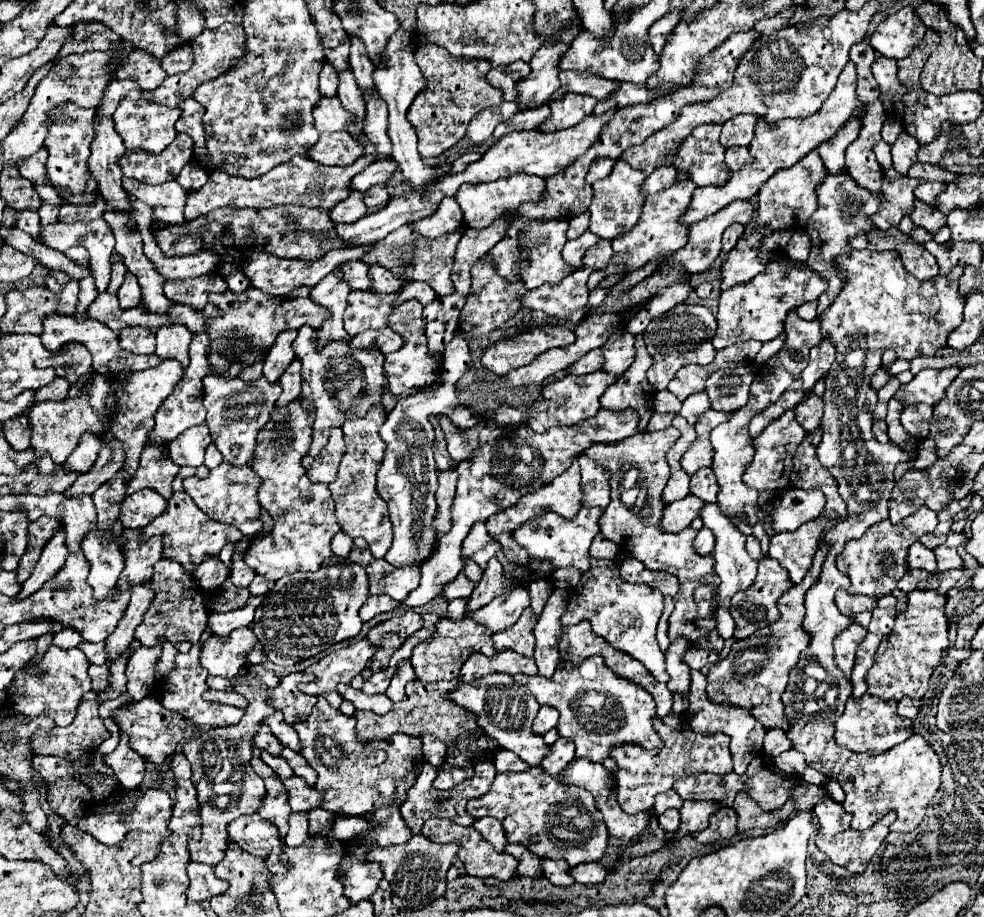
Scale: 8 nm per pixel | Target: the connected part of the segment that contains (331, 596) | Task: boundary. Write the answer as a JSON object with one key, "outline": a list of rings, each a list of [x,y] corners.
{"outline":[[[338,558],[336,564],[320,566],[316,582],[298,580],[292,584],[290,578],[280,578],[264,596],[260,608],[256,608],[252,630],[270,662],[278,666],[294,666],[340,640],[354,638],[362,628],[358,610],[368,596],[368,576],[364,568]]]}

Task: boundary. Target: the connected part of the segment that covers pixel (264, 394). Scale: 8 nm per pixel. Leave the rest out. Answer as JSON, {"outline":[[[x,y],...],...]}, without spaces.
{"outline":[[[206,376],[204,380],[204,408],[208,410],[206,424],[212,434],[212,442],[222,452],[224,462],[244,466],[252,460],[252,448],[256,446],[256,434],[270,420],[270,412],[282,394],[280,382],[268,382],[260,376],[256,382],[226,380],[220,376]]]}

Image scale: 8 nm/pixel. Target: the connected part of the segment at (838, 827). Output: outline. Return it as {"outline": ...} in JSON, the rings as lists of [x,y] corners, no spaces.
{"outline":[[[798,780],[794,786],[792,800],[796,800],[798,810],[812,810],[812,814],[818,818],[818,834],[816,834],[816,846],[838,866],[850,870],[850,872],[864,872],[872,856],[878,852],[880,844],[888,836],[890,824],[896,820],[896,812],[886,814],[882,820],[872,824],[868,830],[858,832],[850,826],[851,814],[842,808],[842,804],[834,802],[824,786],[814,786],[806,784],[804,780]]]}

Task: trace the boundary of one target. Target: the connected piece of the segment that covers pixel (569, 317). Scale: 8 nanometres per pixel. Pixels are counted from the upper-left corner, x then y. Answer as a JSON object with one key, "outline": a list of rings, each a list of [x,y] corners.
{"outline":[[[580,268],[558,284],[542,284],[534,290],[528,290],[524,296],[520,296],[520,304],[528,310],[538,310],[546,316],[554,316],[566,320],[570,326],[576,326],[586,314],[586,282],[590,272],[592,268]]]}

